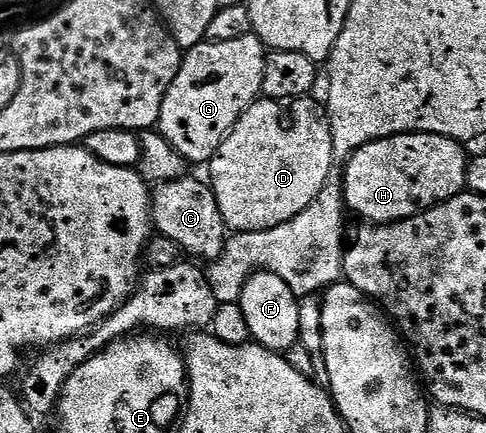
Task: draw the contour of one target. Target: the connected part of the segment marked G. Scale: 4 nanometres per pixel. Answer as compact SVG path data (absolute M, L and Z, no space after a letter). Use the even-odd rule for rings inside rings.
M254 33L222 42L206 40L187 51L178 75L165 93L159 123L159 133L184 156L186 163L208 164L239 116L262 97L266 57L267 48Z

